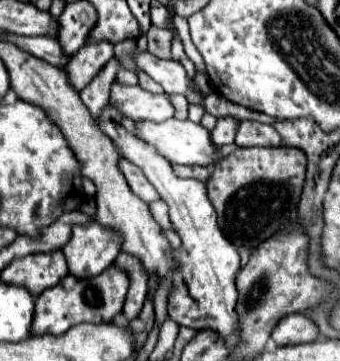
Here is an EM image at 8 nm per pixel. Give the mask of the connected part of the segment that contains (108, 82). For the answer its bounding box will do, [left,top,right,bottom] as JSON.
[80,57,118,117]

